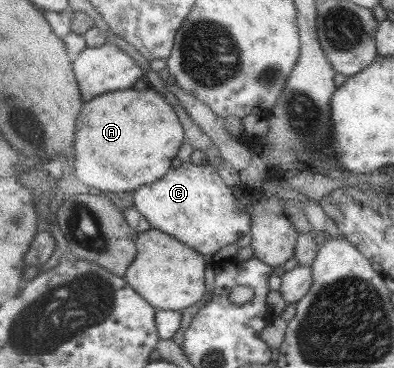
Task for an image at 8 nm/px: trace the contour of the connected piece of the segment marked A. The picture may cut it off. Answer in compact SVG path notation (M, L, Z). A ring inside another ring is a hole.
M140 85L126 90L100 94L86 102L76 118L74 132L74 176L84 184L101 192L136 191L142 184L152 184L164 176L182 142L182 126L163 96L153 88Z

